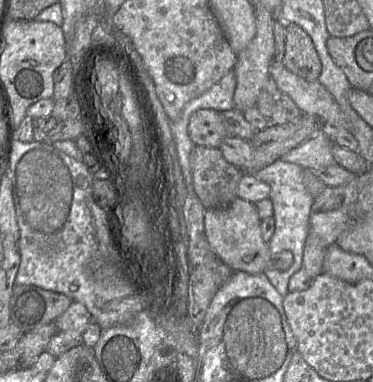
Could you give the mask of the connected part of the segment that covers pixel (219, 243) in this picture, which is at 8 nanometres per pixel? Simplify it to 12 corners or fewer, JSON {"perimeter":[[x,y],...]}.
{"perimeter":[[255,204],[206,209],[207,240],[234,272],[264,273],[273,256]]}

